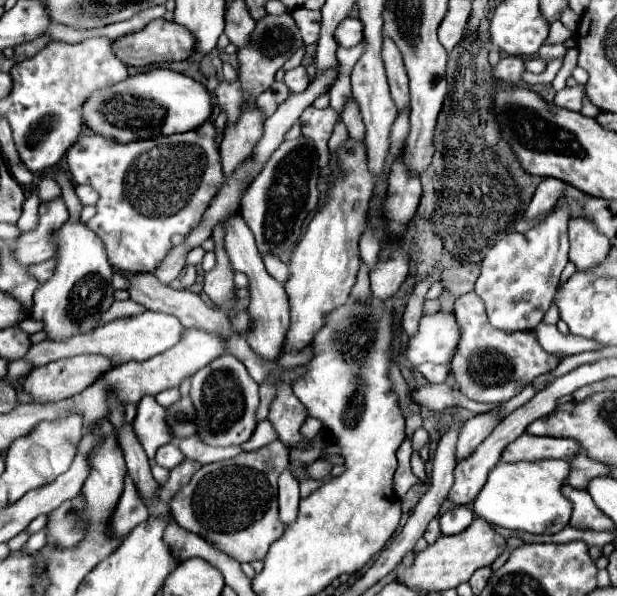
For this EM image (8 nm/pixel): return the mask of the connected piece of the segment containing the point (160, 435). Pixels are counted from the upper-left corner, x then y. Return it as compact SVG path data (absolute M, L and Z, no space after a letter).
M145 396L145 400L137 404L133 432L141 442L147 458L153 458L159 446L173 440L173 432L165 420L165 410L155 402L153 396Z

